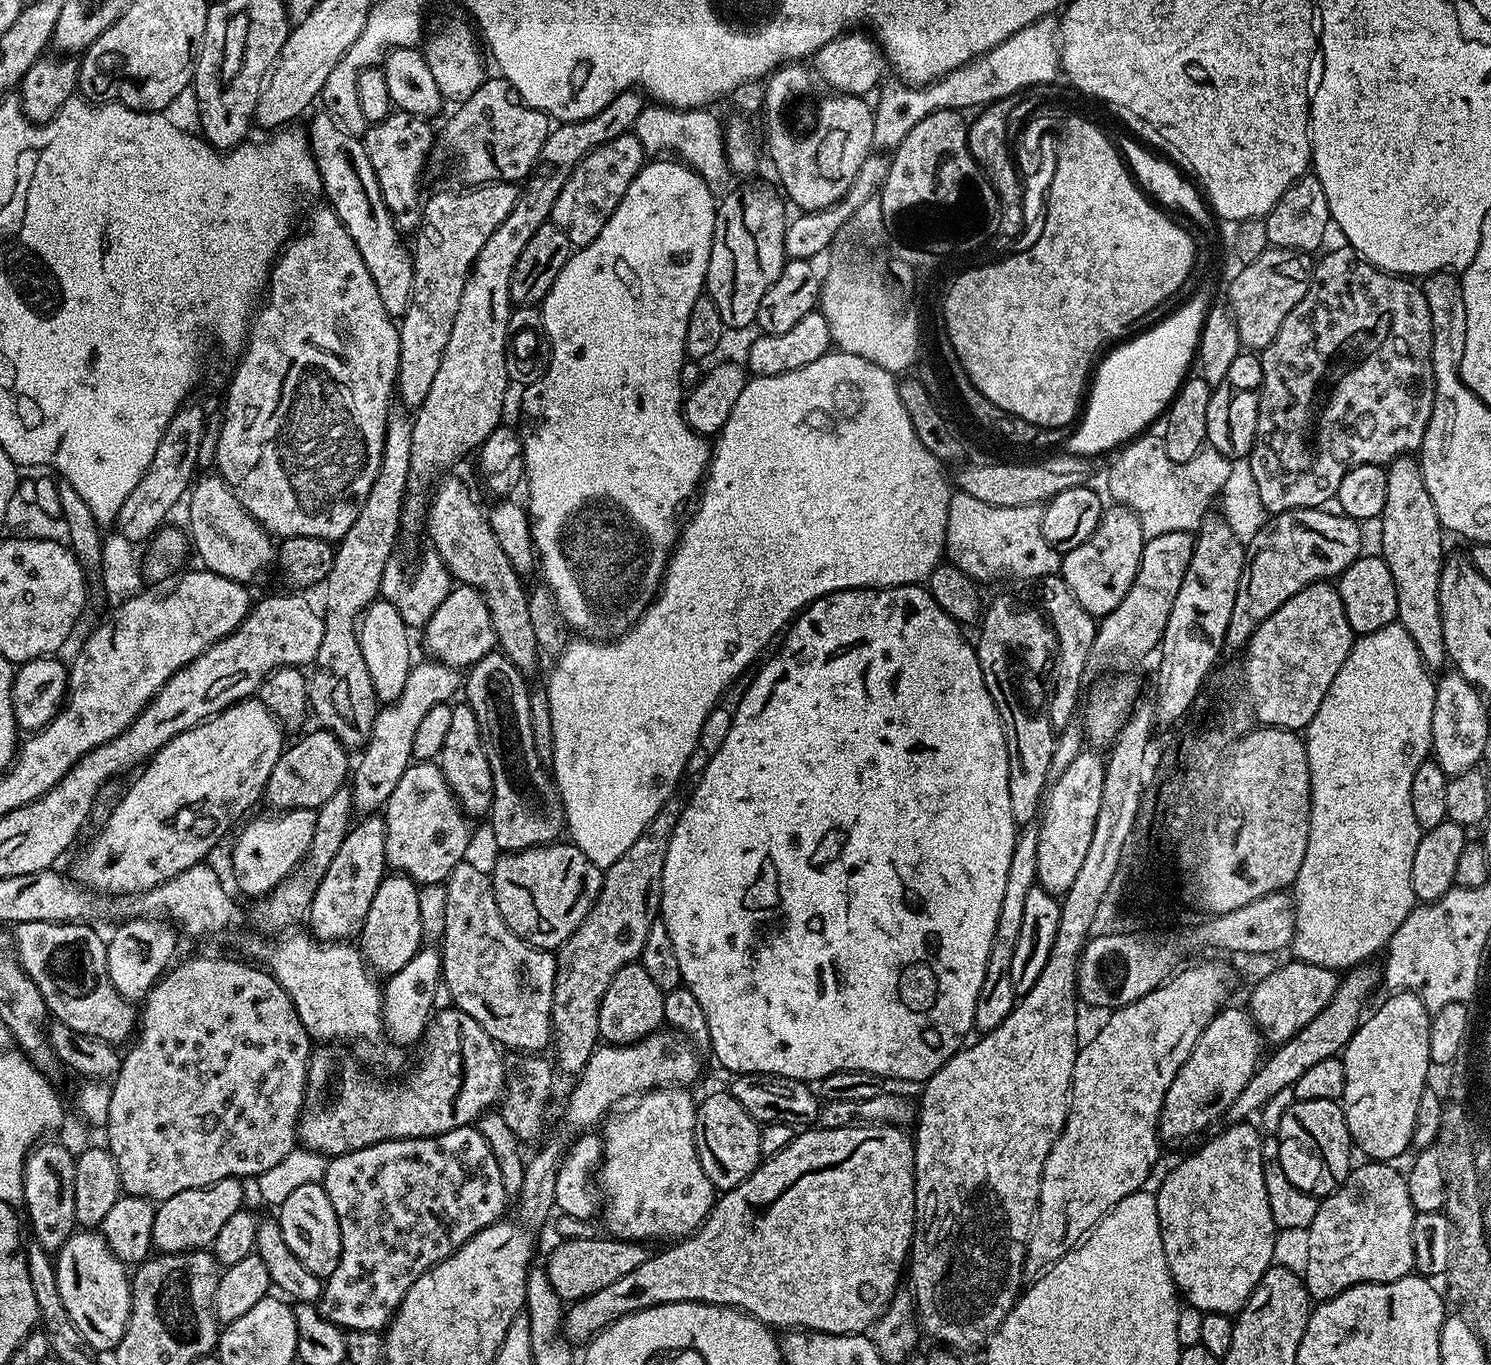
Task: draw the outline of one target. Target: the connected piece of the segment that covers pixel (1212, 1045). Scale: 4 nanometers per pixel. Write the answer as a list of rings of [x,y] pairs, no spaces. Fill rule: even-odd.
[[[1225,1006],[1216,1013],[1198,1038],[1194,1050],[1190,1050],[1186,1062],[1182,1062],[1174,1082],[1170,1082],[1170,1090],[1166,1090],[1160,1111],[1158,1135],[1161,1141],[1184,1140],[1210,1127],[1219,1116],[1227,1113],[1234,1098],[1242,1094],[1246,1082],[1250,1082],[1255,1074],[1262,1060],[1262,1037],[1251,1015],[1240,1008]]]

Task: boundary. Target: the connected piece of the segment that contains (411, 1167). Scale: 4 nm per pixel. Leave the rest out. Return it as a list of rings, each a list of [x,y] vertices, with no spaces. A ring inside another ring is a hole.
[[[476,1126],[455,1128],[446,1134],[438,1134],[437,1136],[419,1136],[418,1138],[408,1136],[405,1140],[387,1140],[386,1142],[378,1142],[374,1146],[366,1146],[362,1150],[354,1150],[341,1156],[333,1156],[329,1159],[323,1186],[334,1206],[334,1214],[338,1218],[342,1250],[338,1266],[334,1266],[334,1274],[330,1274],[323,1281],[324,1292],[320,1295],[318,1307],[320,1315],[324,1319],[334,1322],[341,1330],[380,1332],[387,1329],[388,1322],[398,1310],[406,1290],[410,1290],[410,1286],[426,1269],[432,1268],[438,1262],[445,1260],[450,1253],[462,1247],[470,1238],[474,1238],[474,1234],[478,1234],[478,1230],[490,1226],[494,1221],[505,1215],[504,1203],[506,1203],[506,1197],[502,1186],[502,1170],[498,1170],[494,1150],[490,1150],[486,1138],[482,1138],[479,1127]]]

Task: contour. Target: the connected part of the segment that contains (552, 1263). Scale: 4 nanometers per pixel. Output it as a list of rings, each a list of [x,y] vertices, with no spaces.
[[[564,1240],[548,1256],[548,1264],[543,1270],[548,1275],[550,1286],[554,1286],[554,1294],[558,1294],[561,1302],[575,1302],[590,1294],[598,1294],[610,1282],[618,1282],[618,1278],[630,1274],[630,1270],[638,1270],[642,1262],[649,1258],[649,1249],[635,1240]]]

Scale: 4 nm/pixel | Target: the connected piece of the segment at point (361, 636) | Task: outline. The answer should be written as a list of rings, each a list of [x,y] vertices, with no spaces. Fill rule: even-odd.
[[[377,598],[363,613],[358,625],[356,637],[362,646],[362,658],[366,662],[366,670],[370,673],[370,682],[374,686],[374,694],[381,705],[391,704],[406,690],[406,678],[414,663],[412,644],[408,641],[410,629],[402,622],[402,614],[389,600]]]

